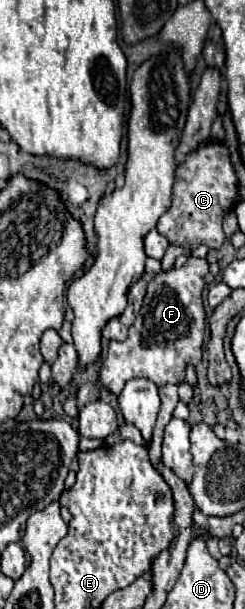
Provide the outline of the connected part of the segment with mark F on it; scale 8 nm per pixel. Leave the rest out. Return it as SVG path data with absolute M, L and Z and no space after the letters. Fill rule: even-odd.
M188 257L184 267L170 269L162 273L158 285L158 275L148 281L148 293L144 305L128 329L126 341L112 341L108 347L106 361L100 369L100 381L112 393L120 395L126 381L134 377L146 377L158 387L166 383L178 385L184 381L186 363L198 365L202 359L202 337L204 337L204 307L202 307L202 289L204 275L208 273L206 259Z

